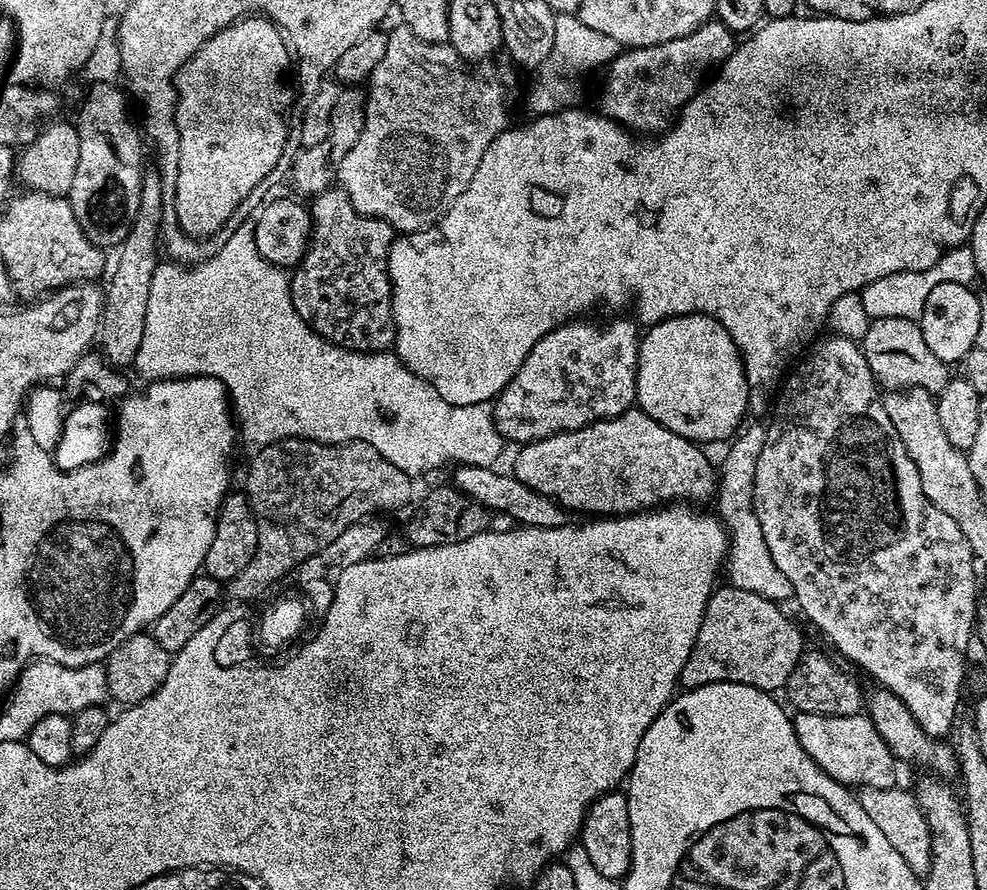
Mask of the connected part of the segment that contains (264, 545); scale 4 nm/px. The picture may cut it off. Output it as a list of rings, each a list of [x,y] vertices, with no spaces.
[[[279,440],[253,456],[246,495],[256,519],[258,546],[246,570],[227,581],[227,599],[252,600],[262,595],[287,572],[295,573],[302,562],[326,549],[348,527],[367,521],[371,512],[392,512],[412,500],[413,477],[361,440],[325,445],[317,440]]]

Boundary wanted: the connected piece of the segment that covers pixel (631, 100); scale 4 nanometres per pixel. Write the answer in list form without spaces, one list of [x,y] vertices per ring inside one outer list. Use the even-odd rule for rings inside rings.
[[[713,18],[698,30],[680,39],[655,44],[649,48],[630,48],[621,51],[621,56],[619,53],[607,65],[608,77],[604,80],[604,93],[601,94],[598,104],[599,111],[633,133],[663,133],[690,97],[696,95],[705,79],[704,71],[711,64],[723,64],[737,43],[737,37],[732,31]]]

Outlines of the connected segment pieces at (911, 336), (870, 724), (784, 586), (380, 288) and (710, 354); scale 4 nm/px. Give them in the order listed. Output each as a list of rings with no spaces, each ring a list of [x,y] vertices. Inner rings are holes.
[[[882,318],[872,320],[862,341],[864,357],[877,385],[888,390],[921,388],[931,394],[939,394],[950,379],[949,365],[944,364],[926,346],[922,330],[915,319]]]
[[[796,712],[794,716],[796,737],[802,750],[806,750],[806,754],[810,754],[812,761],[822,771],[830,774],[830,778],[834,778],[842,785],[877,788],[878,790],[897,787],[898,761],[886,746],[882,734],[878,734],[874,722],[864,714],[844,715]]]
[[[762,423],[747,425],[732,441],[731,448],[726,458],[720,465],[721,478],[717,481],[717,495],[714,504],[717,504],[721,521],[729,530],[729,553],[726,557],[726,574],[730,576],[729,583],[738,589],[749,590],[762,597],[784,602],[792,593],[789,579],[782,570],[774,566],[770,558],[769,547],[766,546],[762,535],[761,523],[756,518],[755,511],[751,508],[746,497],[747,485],[753,480],[757,472],[757,460],[761,457],[762,448],[768,437],[767,427]],[[744,482],[744,485],[738,484]]]
[[[339,186],[315,197],[310,211],[314,231],[308,251],[290,276],[292,304],[324,339],[354,352],[371,353],[377,347],[380,331],[390,324],[392,281],[388,277],[388,256],[394,229],[384,220],[363,216]]]
[[[695,312],[689,316],[672,316],[660,324],[651,325],[645,332],[648,333],[643,333],[636,365],[636,404],[640,411],[650,414],[650,418],[674,434],[694,440],[701,446],[735,437],[745,423],[744,412],[749,411],[750,389],[748,376],[744,373],[744,360],[728,331],[714,318]]]

